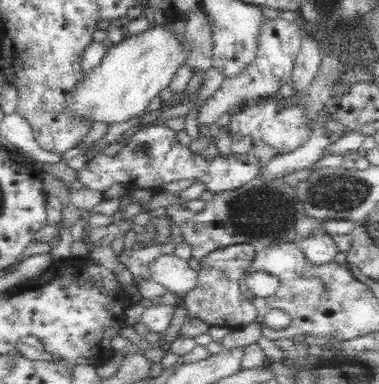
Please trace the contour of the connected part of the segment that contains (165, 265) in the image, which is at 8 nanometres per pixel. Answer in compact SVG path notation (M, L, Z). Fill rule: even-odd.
M159 255L149 265L149 279L167 287L170 293L184 295L197 283L198 272L177 255Z

